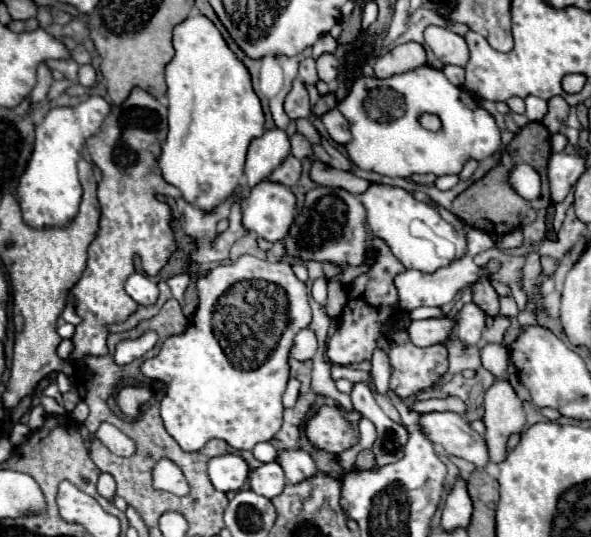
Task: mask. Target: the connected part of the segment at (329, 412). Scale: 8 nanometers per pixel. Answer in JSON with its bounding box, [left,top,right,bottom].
[305,404,363,454]

